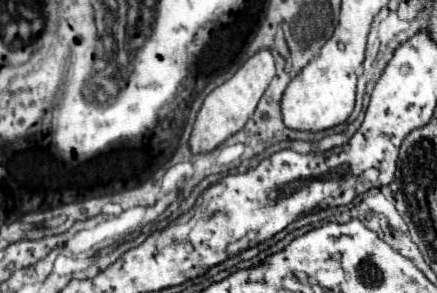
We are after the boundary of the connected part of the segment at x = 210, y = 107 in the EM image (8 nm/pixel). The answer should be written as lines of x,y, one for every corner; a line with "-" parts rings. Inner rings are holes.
260,49
230,77
230,81
216,87
204,99
204,103
196,115
196,121
194,121
190,141
188,141
190,151
194,155
208,153
208,151
216,149
220,143
224,143
228,137
238,133
246,125
250,115
254,113
254,109
256,109
256,105
258,105
258,101
260,101
262,93
266,91
272,77
274,77
274,57
272,57
270,49

